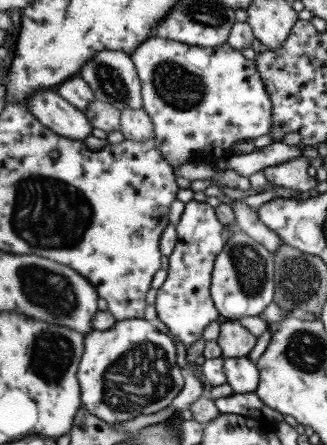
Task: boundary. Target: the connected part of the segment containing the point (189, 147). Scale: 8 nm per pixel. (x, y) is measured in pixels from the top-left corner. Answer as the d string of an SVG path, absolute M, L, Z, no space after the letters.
M150 37L136 47L130 57L142 85L142 109L154 125L154 147L168 165L184 165L200 153L226 153L234 143L246 143L268 135L272 125L272 101L268 91L264 89L254 61L246 59L228 43L220 47L188 47L178 41Z

